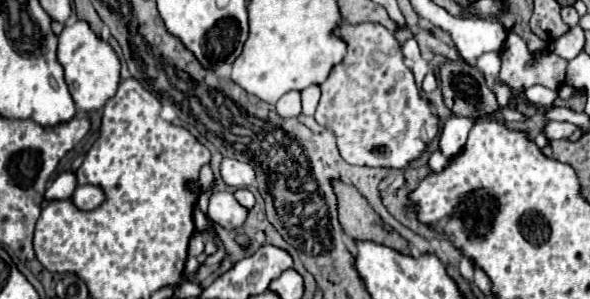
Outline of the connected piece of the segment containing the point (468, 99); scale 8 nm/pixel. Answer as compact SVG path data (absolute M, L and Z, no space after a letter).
M439 57L437 79L443 91L445 105L455 115L479 117L499 107L483 73L463 59L451 61Z

